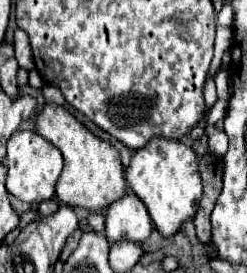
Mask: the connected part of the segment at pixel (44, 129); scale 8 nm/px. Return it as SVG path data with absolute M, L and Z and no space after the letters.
M47 103L37 115L35 125L37 125L37 133L47 141L51 141L63 155L63 171L59 175L55 189L55 195L59 197L61 203L69 207L85 207L99 211L125 195L127 185L125 185L123 165L117 149L111 143L95 137L65 107L57 103Z

